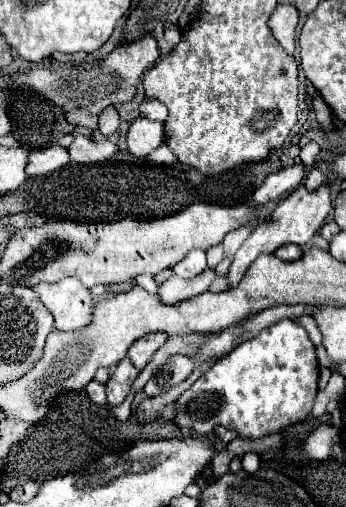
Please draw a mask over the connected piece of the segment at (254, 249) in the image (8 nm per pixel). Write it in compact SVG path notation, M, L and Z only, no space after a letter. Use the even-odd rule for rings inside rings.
M300 186L296 192L292 192L290 196L286 196L276 210L272 212L272 216L268 216L268 220L260 222L260 226L256 226L250 234L250 238L240 246L240 250L236 252L230 270L226 274L228 280L228 288L234 288L240 278L244 276L244 272L248 270L248 266L260 256L260 254L274 254L278 248L286 246L286 244L308 244L312 240L312 236L322 228L328 212L330 212L330 186L320 186L320 190L316 190L316 194L308 194L308 190L304 186Z

